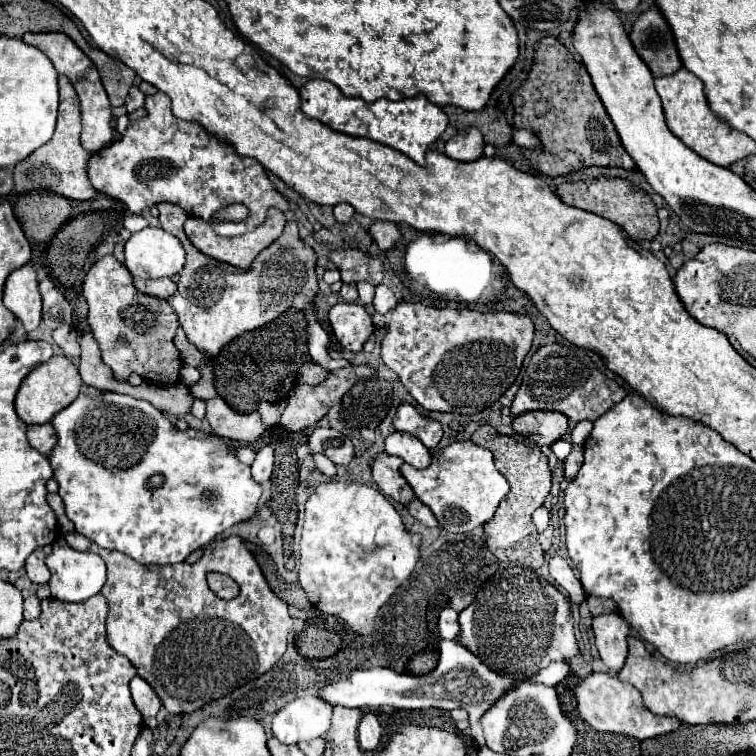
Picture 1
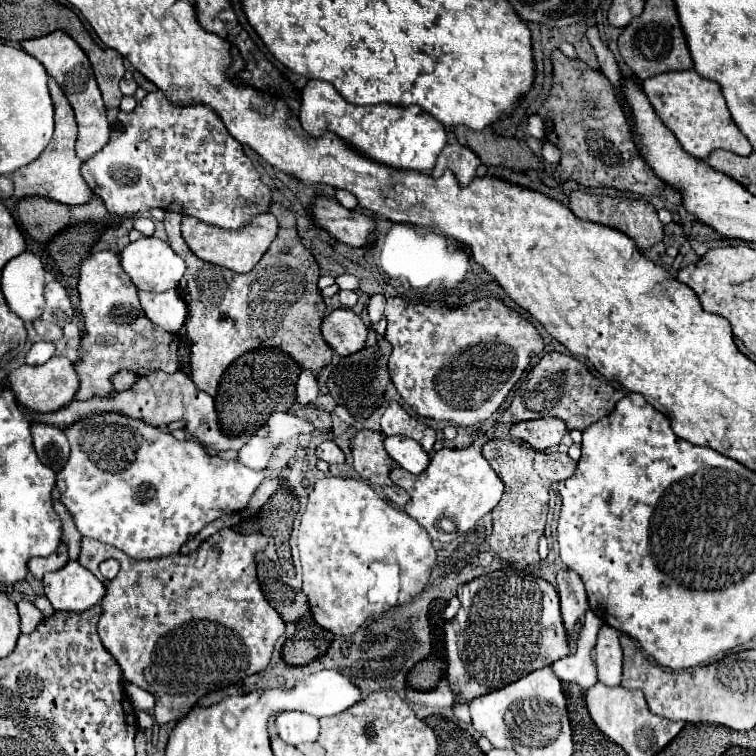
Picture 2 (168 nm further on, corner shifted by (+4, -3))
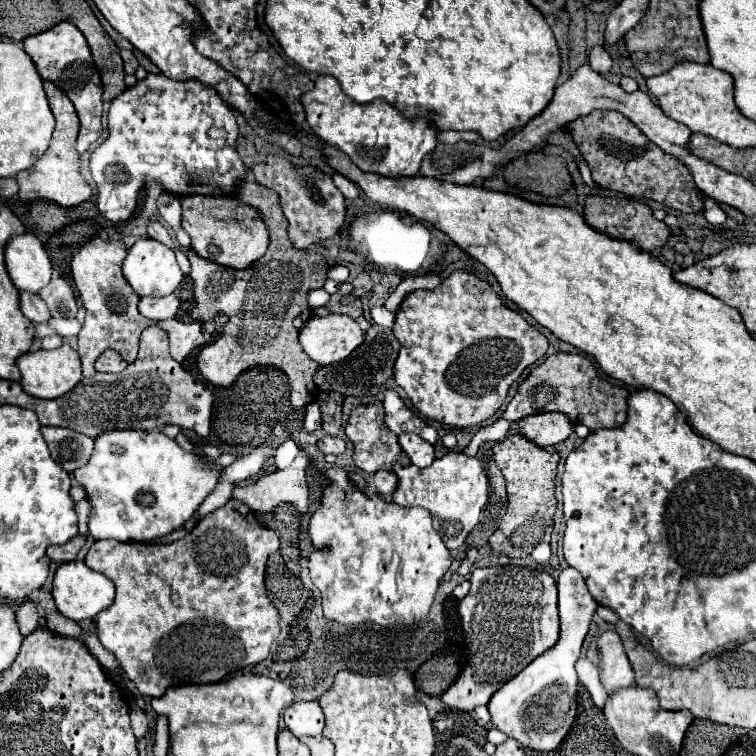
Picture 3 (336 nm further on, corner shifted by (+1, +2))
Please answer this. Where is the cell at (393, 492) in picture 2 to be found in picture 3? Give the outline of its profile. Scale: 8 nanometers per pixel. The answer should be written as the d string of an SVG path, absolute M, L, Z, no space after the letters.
M381 470L373 474L373 486L379 496L391 496L393 490L397 488L397 476L393 472Z

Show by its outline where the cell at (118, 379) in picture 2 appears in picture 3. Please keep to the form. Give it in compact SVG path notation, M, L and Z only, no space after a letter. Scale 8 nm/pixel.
M105 350L95 364L97 372L123 372L127 368L127 362L121 358L117 350Z

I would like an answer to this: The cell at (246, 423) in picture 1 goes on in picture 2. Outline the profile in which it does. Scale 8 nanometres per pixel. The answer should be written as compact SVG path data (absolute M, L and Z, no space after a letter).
M154 371L146 377L138 377L138 381L134 383L132 389L128 391L122 391L122 393L116 393L114 397L106 397L106 399L98 399L94 397L92 401L72 401L70 405L66 405L64 409L56 411L56 413L50 413L50 415L36 415L32 417L34 421L42 421L42 423L52 423L60 429L64 429L66 425L82 419L82 417L88 417L88 415L94 415L94 413L102 413L102 411L120 411L128 417L140 417L144 419L146 423L150 425L156 425L156 427L162 427L162 425L168 425L172 421L178 421L178 419L186 419L188 425L186 429L192 433L192 437L202 443L204 447L210 447L210 449L236 449L240 451L242 445L246 445L248 441L248 433L244 435L236 435L236 437L230 437L226 433L222 433L220 429L220 423L218 423L218 415L216 415L216 407L214 407L214 399L200 391L186 373L174 373L174 375L166 375L162 371Z

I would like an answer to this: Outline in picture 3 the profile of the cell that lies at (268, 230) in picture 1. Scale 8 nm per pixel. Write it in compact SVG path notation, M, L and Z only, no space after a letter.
M185 196L181 198L181 206L181 228L189 234L191 248L197 256L221 266L245 270L265 254L269 232L255 208L229 196Z

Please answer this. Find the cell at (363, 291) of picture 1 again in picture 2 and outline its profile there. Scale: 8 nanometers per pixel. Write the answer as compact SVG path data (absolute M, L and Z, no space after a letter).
M340 275L340 277L336 277L336 283L340 289L352 289L352 291L360 289L360 281L354 275Z

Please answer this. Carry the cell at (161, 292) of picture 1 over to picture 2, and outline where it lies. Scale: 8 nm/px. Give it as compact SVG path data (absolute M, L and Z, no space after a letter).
M176 289L162 291L162 293L148 293L138 291L140 305L144 313L154 321L158 327L162 327L168 333L178 333L186 319L186 303L182 301L180 293Z

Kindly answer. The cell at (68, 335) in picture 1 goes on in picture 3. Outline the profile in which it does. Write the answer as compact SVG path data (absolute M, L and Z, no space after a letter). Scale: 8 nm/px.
M21 292L21 312L35 324L37 322L45 324L51 318L47 304L39 296L33 296L29 292Z

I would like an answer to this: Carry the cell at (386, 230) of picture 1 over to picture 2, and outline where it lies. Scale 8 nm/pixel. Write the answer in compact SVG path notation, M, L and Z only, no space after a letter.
M332 197L314 199L314 217L336 241L350 247L364 247L376 233L374 217L362 211L348 211Z

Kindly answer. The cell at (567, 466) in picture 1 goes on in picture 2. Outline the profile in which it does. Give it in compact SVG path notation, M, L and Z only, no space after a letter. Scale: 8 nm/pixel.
M492 439L482 449L484 457L504 481L506 489L500 503L492 511L492 537L490 547L502 561L522 561L528 565L540 563L538 557L538 537L544 533L550 487L556 481L571 477L577 462L567 453L552 451L542 453L528 445L518 445L510 439Z

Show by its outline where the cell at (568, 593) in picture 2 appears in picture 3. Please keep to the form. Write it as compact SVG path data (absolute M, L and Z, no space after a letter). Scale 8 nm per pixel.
M565 568L559 574L557 586L559 586L559 620L561 620L561 632L557 644L547 652L543 652L541 656L537 656L515 678L511 678L503 688L499 688L489 702L491 720L497 730L505 732L509 738L519 740L523 746L541 752L551 752L559 748L559 744L563 742L575 720L577 684L579 684L575 662L579 658L581 644L589 630L591 618L599 606L589 594L583 576L573 568Z

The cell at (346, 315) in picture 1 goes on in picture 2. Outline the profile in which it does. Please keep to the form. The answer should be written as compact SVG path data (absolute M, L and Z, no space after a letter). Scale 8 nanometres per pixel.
M334 309L322 321L324 341L342 357L358 353L368 337L368 327L352 309Z

